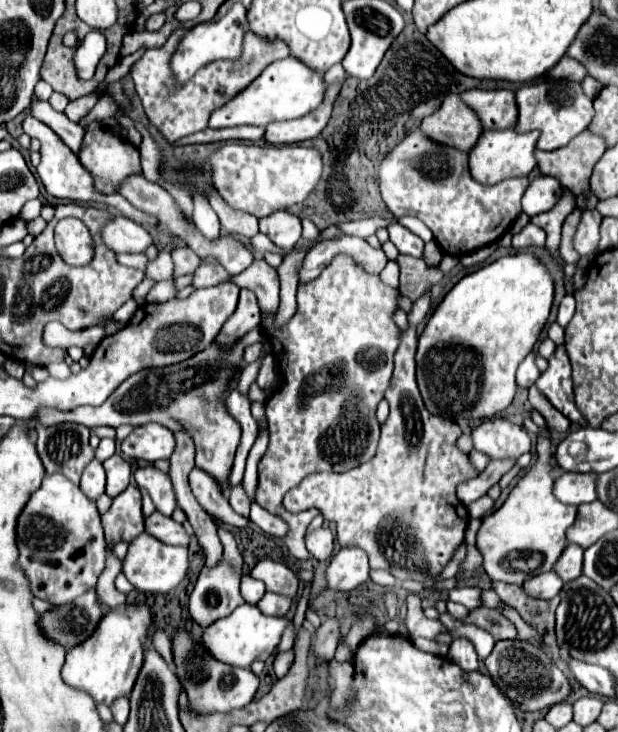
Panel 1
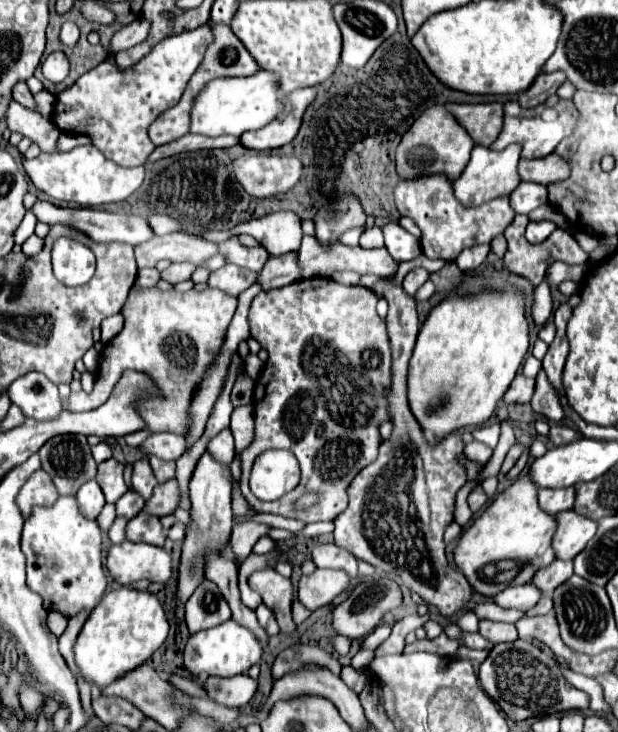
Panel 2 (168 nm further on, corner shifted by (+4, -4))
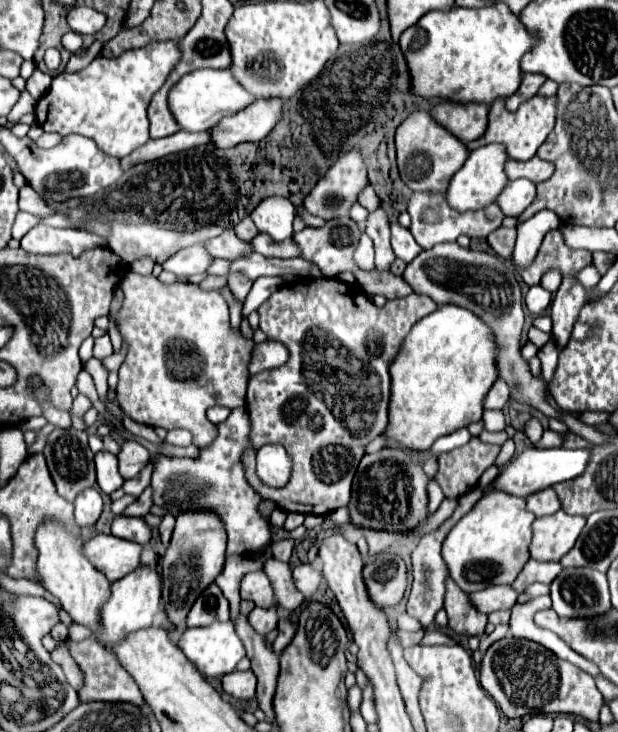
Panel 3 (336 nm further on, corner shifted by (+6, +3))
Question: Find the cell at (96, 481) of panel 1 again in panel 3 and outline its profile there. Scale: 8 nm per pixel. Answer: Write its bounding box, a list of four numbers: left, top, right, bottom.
[74,488,102,528]

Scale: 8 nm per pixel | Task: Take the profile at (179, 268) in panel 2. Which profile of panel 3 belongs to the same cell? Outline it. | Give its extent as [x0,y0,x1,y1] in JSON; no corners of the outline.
[162,244,212,276]

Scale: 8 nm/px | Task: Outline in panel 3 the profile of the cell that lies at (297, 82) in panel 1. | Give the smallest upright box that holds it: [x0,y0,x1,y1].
[170,70,256,132]

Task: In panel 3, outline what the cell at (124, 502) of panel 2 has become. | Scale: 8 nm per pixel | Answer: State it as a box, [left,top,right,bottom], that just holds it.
[122,462,152,498]

